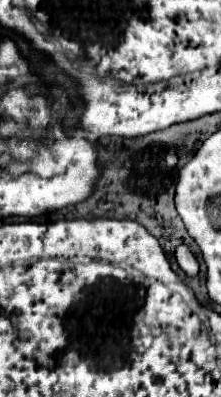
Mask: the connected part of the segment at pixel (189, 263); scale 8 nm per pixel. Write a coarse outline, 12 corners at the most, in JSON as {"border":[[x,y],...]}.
{"border":[[187,245],[175,249],[175,259],[189,277],[199,273],[199,261]]}

